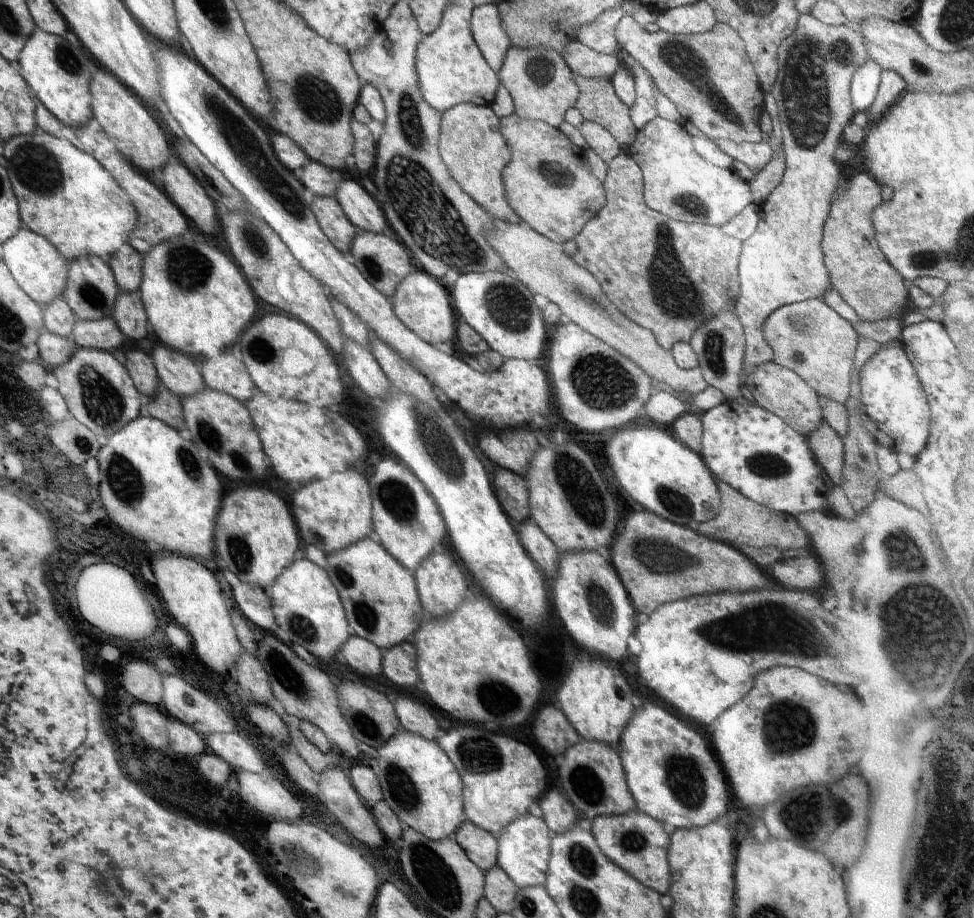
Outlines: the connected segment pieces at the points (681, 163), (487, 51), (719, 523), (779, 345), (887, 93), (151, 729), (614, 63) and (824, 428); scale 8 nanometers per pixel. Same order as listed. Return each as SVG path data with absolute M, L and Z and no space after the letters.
M658 116L652 122L647 122L646 126L642 126L642 130L637 130L634 144L628 148L627 153L642 170L646 206L672 220L722 227L740 214L743 208L755 202L750 183L738 176L731 168L723 169L704 160L694 150L691 134L676 122Z
M482 4L474 7L470 18L472 36L490 65L499 74L507 50L512 46L510 36L502 28L497 4Z
M716 479L716 487L721 499L721 510L718 515L704 523L692 522L687 525L687 528L697 534L717 538L732 545L747 545L756 549L771 547L786 551L810 547L810 538L799 526L796 518L785 513L770 511L768 508L758 505L718 479Z
M809 299L773 311L762 326L763 338L773 351L773 362L802 378L816 395L844 405L850 397L850 374L859 344L859 334L822 299Z
M894 70L882 71L876 98L866 112L869 122L868 126L874 124L874 122L878 122L878 118L882 118L882 114L884 114L894 102L898 101L906 90L906 81L904 81L904 78L902 78L898 72L894 72Z
M134 704L130 710L132 722L136 732L152 746L152 748L164 748L168 744L168 733L166 734L166 715L156 706L148 704Z
M574 40L564 48L563 59L574 74L584 78L606 78L611 81L618 70L619 60L614 55L604 55Z
M826 422L806 438L817 464L834 484L842 484L845 449L842 438Z

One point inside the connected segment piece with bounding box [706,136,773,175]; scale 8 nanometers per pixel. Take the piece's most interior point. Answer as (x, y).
(756, 155)

